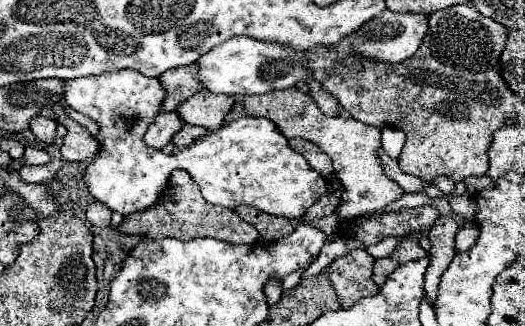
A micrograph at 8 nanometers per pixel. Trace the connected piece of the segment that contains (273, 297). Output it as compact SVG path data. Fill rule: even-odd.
M268 279L268 283L264 283L264 295L268 295L270 305L276 305L282 297L282 283L278 279Z

